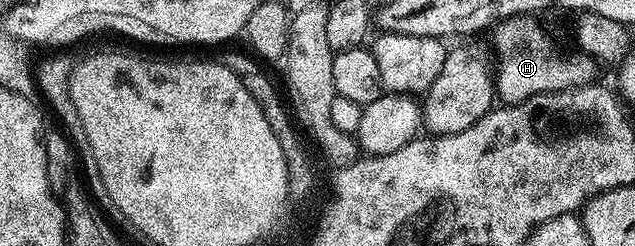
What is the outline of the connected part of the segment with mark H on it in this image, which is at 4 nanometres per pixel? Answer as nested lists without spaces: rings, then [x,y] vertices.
[[[534,16],[505,18],[493,27],[494,54],[498,57],[496,70],[497,97],[506,104],[527,102],[538,94],[556,94],[560,90],[572,90],[588,84],[588,76],[596,76],[596,64],[586,64],[585,56],[569,58],[554,47],[544,27]]]

